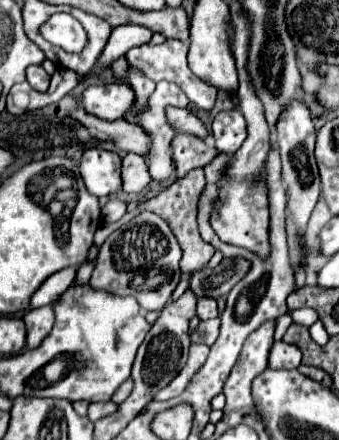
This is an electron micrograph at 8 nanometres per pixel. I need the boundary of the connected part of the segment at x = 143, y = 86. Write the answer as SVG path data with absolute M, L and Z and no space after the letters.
M137 70L128 72L129 82L132 85L136 94L136 106L134 106L131 115L138 115L147 105L150 94L155 89L155 82L147 78Z

